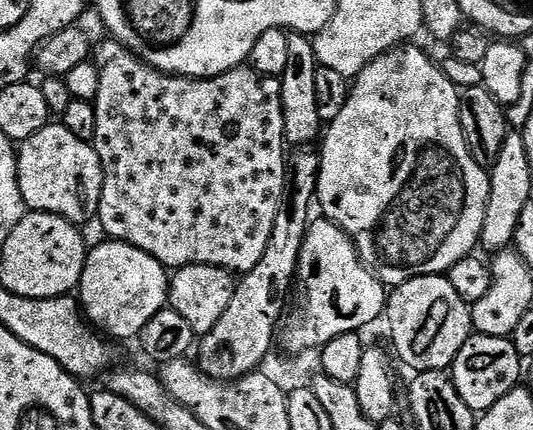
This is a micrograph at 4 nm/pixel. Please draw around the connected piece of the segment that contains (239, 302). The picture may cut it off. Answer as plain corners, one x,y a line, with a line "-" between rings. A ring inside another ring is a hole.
297,147
288,154
283,199
279,199
275,227
271,229
263,257
236,282
230,306
215,327
198,342
197,366
206,377
214,381
237,381
262,366
283,311
281,299
296,278
298,256
311,220
309,204
312,206
317,196
317,173
320,170
321,154
316,148

